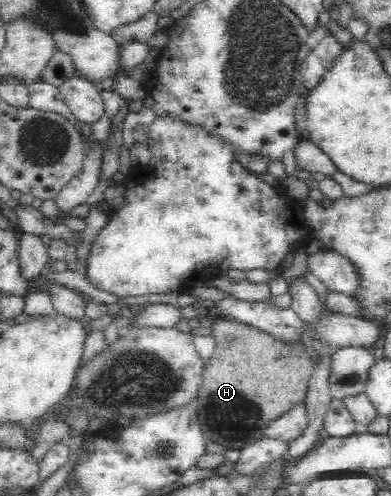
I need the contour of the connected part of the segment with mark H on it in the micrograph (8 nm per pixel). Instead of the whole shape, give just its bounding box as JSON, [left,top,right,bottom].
[194,317,313,448]

